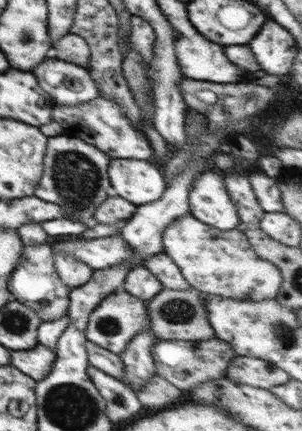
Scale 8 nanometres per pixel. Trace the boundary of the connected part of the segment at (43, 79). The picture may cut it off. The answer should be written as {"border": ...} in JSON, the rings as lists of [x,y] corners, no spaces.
{"border":[[[56,58],[45,60],[33,73],[40,88],[53,98],[56,105],[80,105],[99,96],[88,68]]]}

